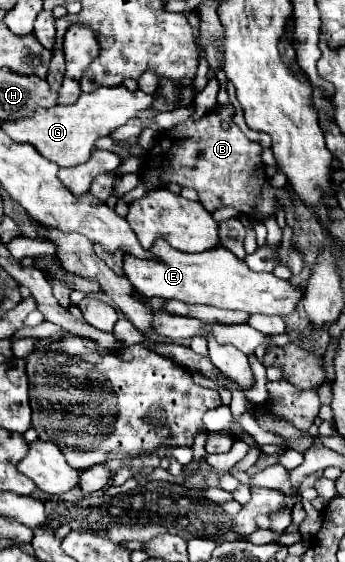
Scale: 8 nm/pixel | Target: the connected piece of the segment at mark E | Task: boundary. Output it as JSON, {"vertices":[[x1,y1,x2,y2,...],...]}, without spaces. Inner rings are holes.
{"vertices":[[158,239,152,249,152,259,138,259,130,253,124,255,124,277,134,285,134,289,146,297,178,299,186,305,212,305,222,309,238,309,246,313,264,313,264,315,288,315,294,311,298,299,302,297,300,287,290,285,284,279,278,279,272,273,256,273,248,265,236,259,228,249,214,247,202,253,182,253]]}

